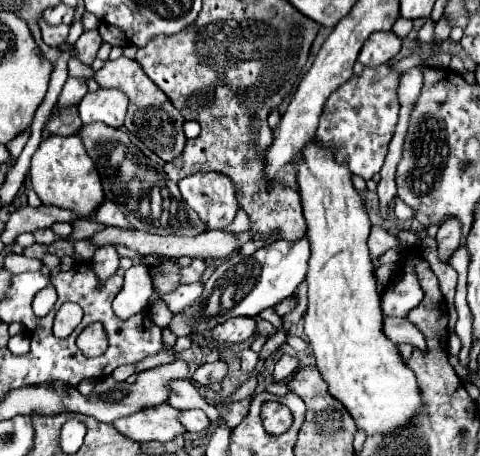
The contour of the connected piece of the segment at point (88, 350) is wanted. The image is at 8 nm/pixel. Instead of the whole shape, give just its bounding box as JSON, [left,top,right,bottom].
[77,322,109,356]

